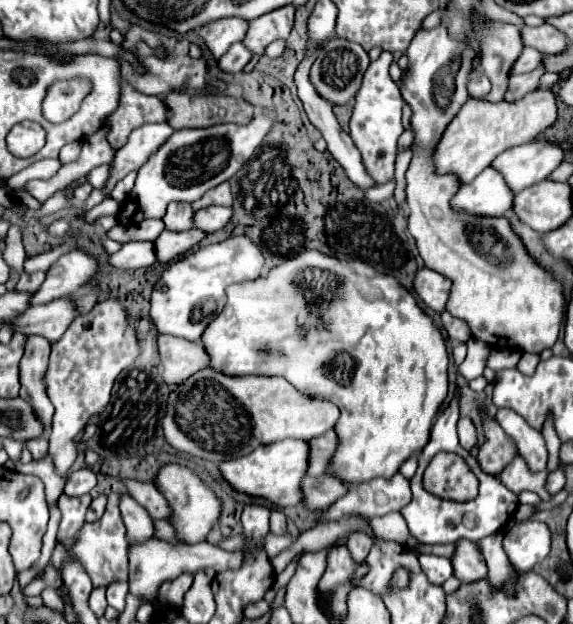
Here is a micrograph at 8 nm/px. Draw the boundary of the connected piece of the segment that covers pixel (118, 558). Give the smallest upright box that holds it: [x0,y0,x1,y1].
[52,493,128,587]

